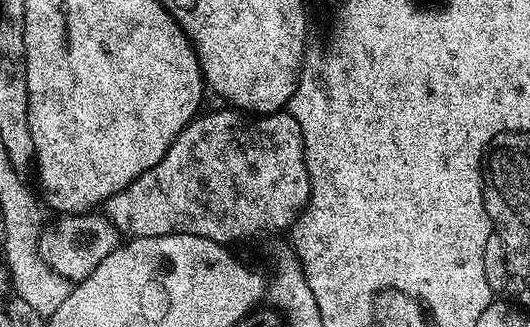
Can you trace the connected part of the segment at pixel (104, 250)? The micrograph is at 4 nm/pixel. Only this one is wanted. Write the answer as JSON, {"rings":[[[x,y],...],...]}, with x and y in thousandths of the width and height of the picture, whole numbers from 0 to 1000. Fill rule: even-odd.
{"rings":[[[168,642],[142,654],[113,654],[106,676],[85,682],[75,709],[72,765],[83,798],[130,862],[149,862],[162,847],[230,740],[230,713],[204,676],[202,657]]]}

